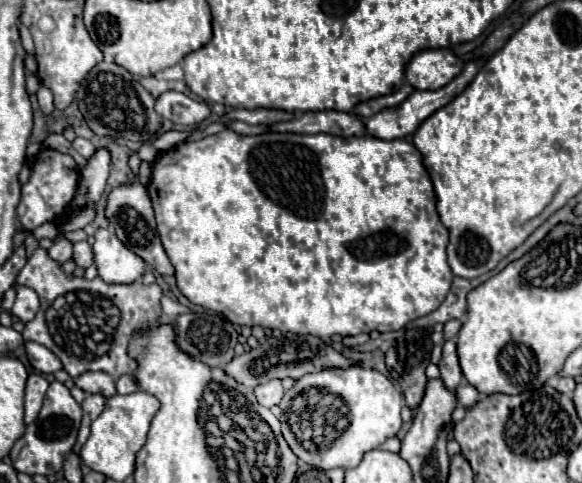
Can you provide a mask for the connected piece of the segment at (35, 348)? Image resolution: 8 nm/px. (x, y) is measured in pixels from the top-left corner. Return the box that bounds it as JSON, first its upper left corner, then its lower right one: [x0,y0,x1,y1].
[24,342,62,374]

